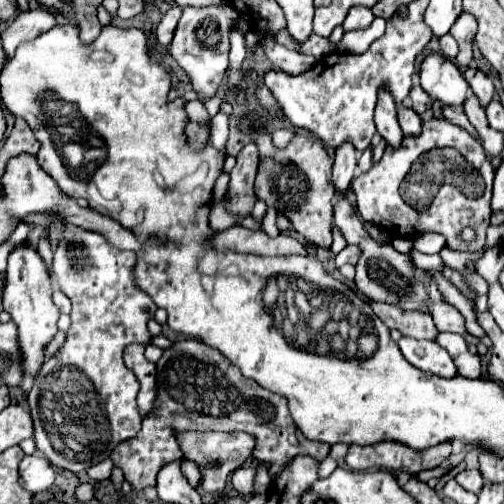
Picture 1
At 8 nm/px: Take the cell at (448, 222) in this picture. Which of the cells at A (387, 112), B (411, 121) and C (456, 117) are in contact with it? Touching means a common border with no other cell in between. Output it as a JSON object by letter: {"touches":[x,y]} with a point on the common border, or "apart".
{"A":{"touches":[396,147]},"B":{"touches":[416,135]},"C":{"touches":[459,126]}}

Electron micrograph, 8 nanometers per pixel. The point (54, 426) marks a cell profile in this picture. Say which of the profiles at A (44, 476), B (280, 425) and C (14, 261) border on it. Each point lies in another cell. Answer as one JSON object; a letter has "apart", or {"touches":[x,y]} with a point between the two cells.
{"A":{"touches":[49,461]},"B":{"touches":[129,438]},"C":{"touches":[41,367]}}

